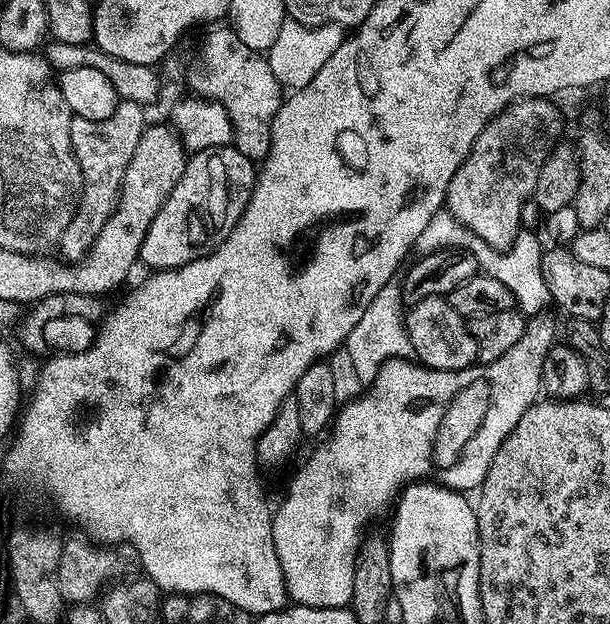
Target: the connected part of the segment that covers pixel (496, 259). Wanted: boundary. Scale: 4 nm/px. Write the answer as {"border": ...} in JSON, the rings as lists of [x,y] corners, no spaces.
{"border":[[[441,210],[434,214],[434,218],[430,218],[430,223],[424,227],[422,234],[418,234],[414,252],[417,257],[422,257],[435,252],[444,252],[448,248],[454,247],[463,248],[464,251],[474,254],[476,267],[481,273],[490,278],[498,278],[498,282],[504,283],[510,290],[510,294],[514,294],[516,308],[525,317],[531,318],[547,313],[547,308],[550,308],[552,304],[552,295],[550,290],[546,290],[546,280],[542,278],[540,266],[542,240],[540,236],[538,238],[534,233],[522,230],[516,236],[511,248],[506,249],[505,252],[499,252],[496,248],[486,246],[486,242],[482,242],[482,238],[461,228],[460,223],[449,212]]]}

